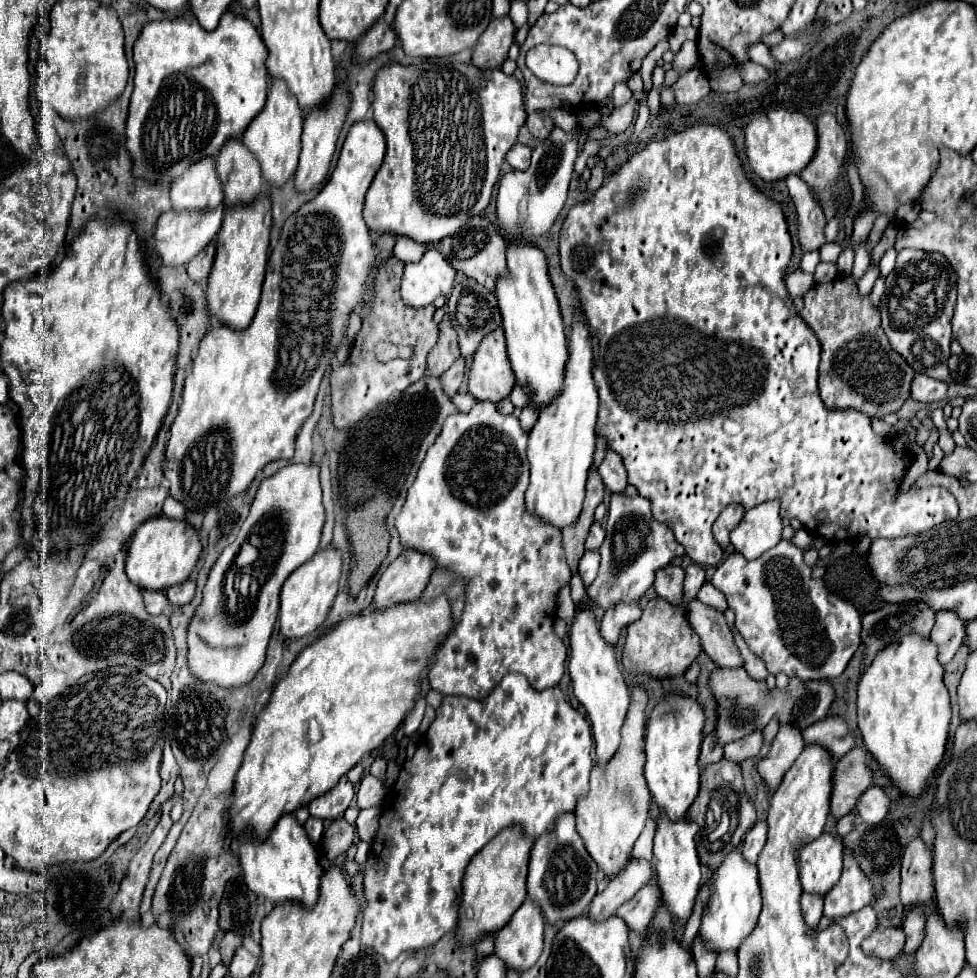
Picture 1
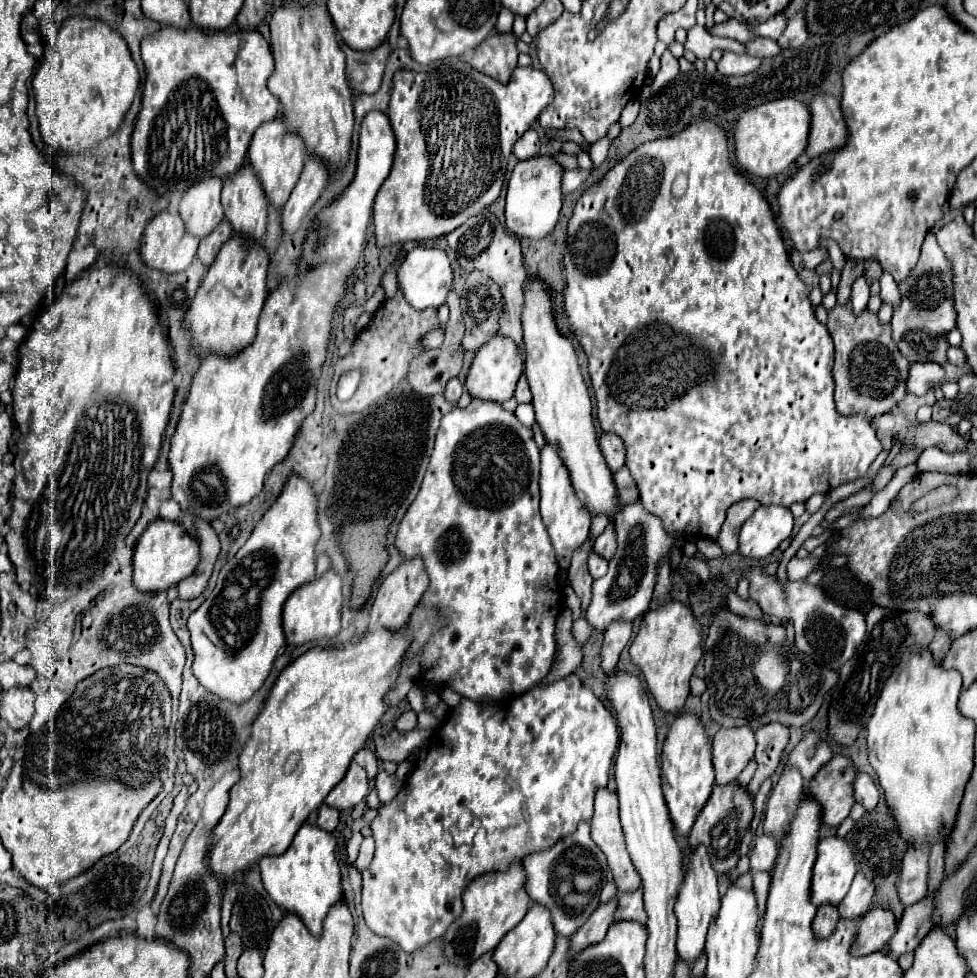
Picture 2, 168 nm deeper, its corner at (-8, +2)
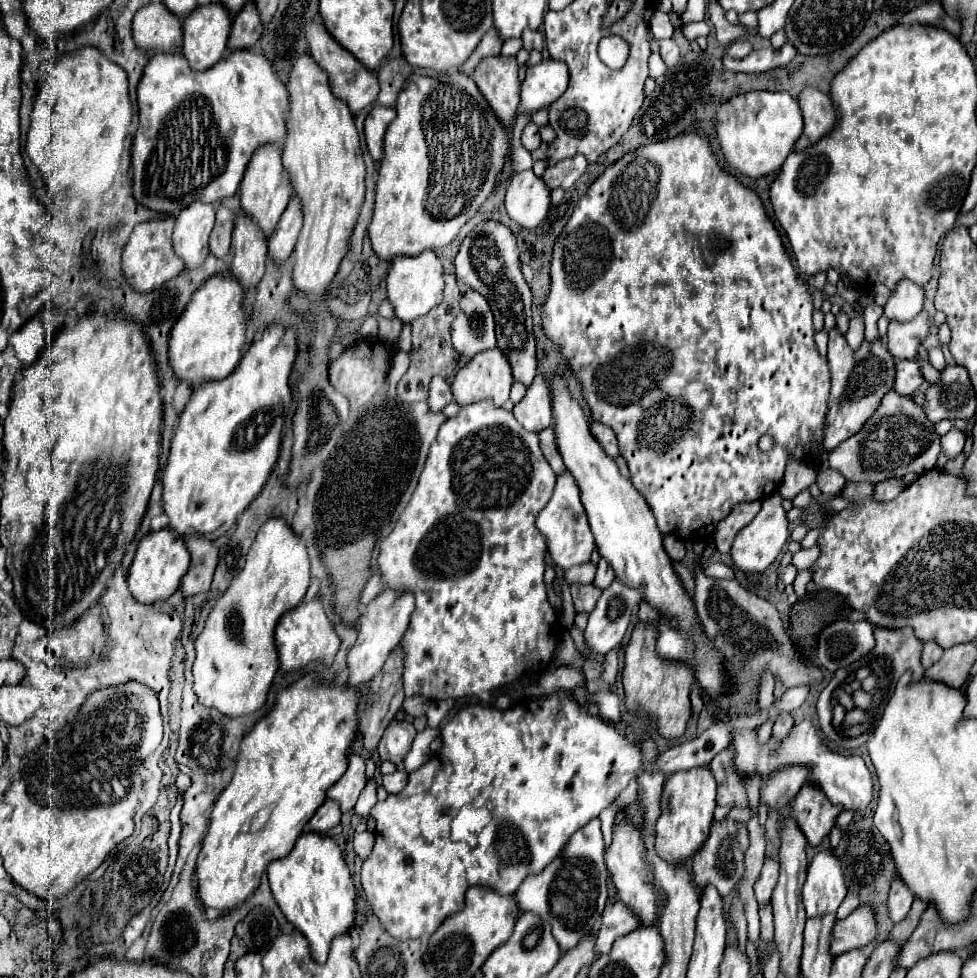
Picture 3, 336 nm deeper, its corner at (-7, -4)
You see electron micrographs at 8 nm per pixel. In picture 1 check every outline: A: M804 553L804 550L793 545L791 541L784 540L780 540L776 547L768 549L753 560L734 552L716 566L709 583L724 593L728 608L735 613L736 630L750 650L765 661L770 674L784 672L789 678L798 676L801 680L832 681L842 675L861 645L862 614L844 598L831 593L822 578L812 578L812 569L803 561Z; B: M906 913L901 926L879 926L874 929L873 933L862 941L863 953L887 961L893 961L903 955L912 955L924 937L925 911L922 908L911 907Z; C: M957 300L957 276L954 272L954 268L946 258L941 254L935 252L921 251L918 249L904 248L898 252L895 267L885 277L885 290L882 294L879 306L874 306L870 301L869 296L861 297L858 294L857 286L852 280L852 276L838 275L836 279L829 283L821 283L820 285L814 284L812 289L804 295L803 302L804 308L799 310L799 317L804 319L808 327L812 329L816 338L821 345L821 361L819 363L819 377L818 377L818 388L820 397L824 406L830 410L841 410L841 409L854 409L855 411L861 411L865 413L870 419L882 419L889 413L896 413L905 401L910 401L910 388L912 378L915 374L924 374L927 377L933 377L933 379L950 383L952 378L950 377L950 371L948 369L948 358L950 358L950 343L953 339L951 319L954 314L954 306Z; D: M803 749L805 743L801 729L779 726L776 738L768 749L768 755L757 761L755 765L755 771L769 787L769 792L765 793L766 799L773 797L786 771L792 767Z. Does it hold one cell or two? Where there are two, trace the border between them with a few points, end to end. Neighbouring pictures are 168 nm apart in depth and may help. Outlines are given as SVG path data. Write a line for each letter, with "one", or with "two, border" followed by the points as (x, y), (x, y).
A: one
B: two, border (901, 926), (904, 933), (902, 948), (904, 954)
C: two, border (878, 307), (881, 329), (889, 344), (911, 366), (915, 373)
D: one

